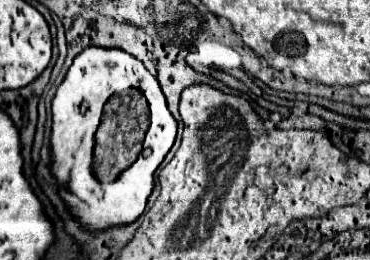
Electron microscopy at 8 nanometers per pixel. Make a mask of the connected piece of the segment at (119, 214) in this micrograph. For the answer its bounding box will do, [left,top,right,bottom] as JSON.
[50,48,178,234]

